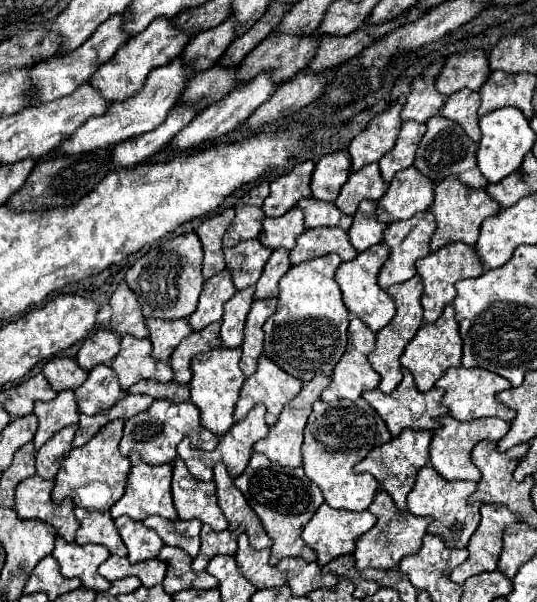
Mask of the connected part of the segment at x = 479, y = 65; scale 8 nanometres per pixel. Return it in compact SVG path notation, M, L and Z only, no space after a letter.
M471 49L451 55L441 73L435 79L435 87L441 95L453 95L461 89L479 91L489 77L489 61L485 51Z

